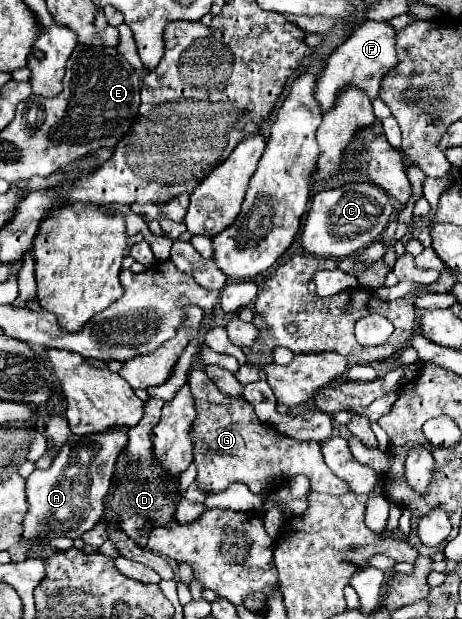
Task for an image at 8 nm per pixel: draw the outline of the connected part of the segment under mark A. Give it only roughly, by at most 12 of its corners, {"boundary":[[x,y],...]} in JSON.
{"boundary":[[126,429],[72,435],[26,479],[22,541],[102,519]]}

